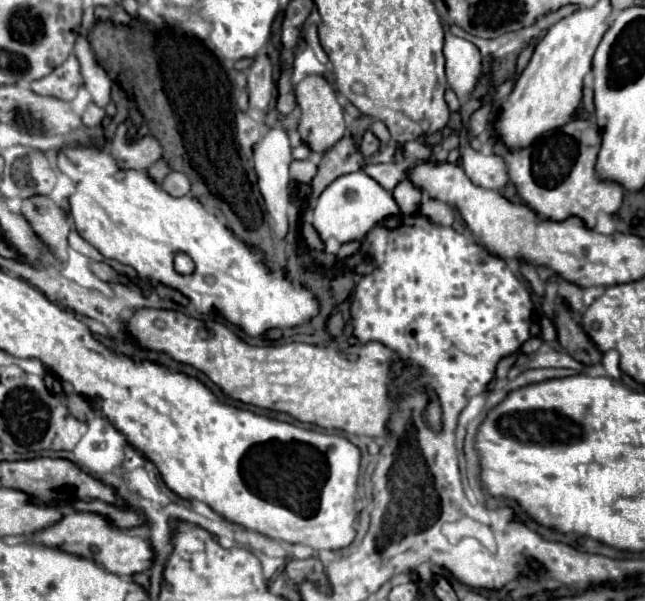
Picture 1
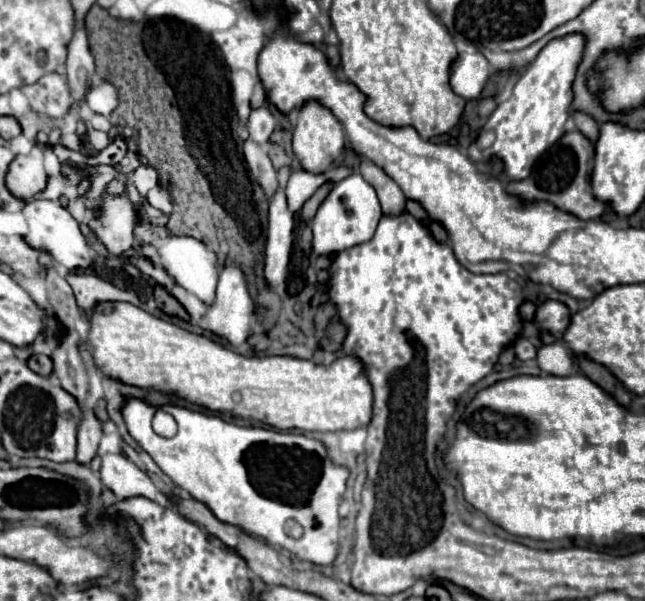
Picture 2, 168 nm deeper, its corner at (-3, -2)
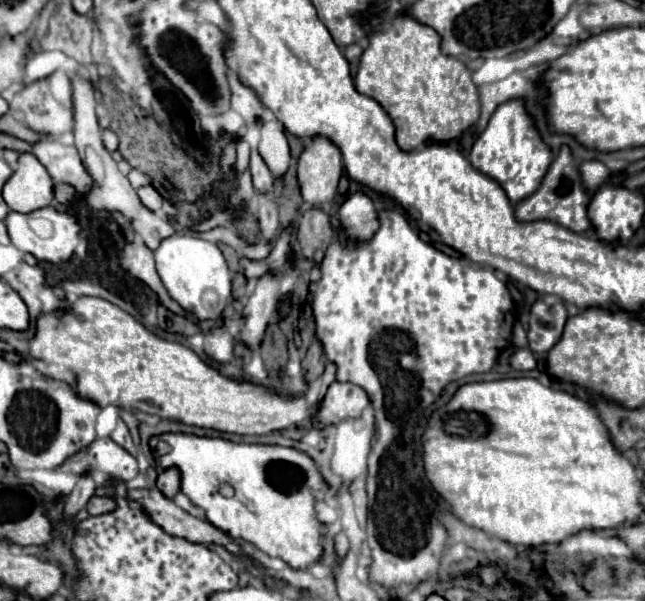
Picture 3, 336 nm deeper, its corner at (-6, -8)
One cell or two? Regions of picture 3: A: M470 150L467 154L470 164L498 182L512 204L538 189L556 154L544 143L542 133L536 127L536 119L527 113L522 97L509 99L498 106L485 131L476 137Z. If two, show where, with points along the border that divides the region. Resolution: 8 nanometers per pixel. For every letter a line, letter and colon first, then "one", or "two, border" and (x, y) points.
A: one

